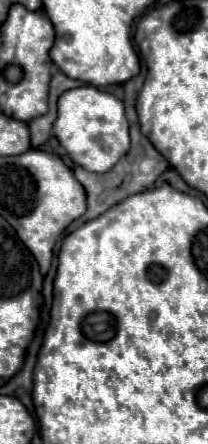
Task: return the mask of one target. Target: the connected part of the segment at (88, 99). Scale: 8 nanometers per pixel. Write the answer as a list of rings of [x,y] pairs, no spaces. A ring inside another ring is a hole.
[[[94,86],[66,90],[66,94],[58,98],[58,118],[54,122],[54,136],[66,148],[68,156],[76,166],[82,166],[88,172],[108,172],[130,148],[124,104],[116,96],[102,92]],[[96,136],[100,136],[112,150],[100,150],[100,146],[94,142]]]

